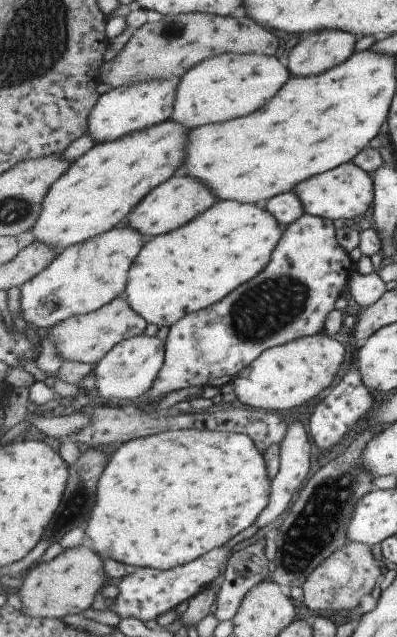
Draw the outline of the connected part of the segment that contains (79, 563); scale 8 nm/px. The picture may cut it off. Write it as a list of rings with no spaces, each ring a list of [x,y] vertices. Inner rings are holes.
[[[85,541],[76,547],[64,549],[53,560],[39,562],[37,567],[27,573],[19,591],[26,615],[62,620],[68,613],[72,615],[90,609],[96,601],[99,589],[101,590],[109,579],[105,560]]]

